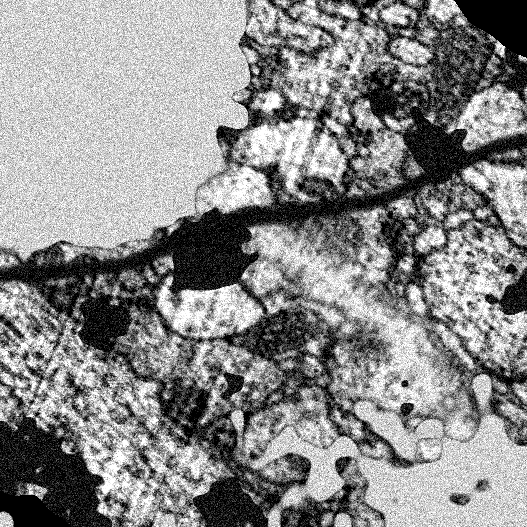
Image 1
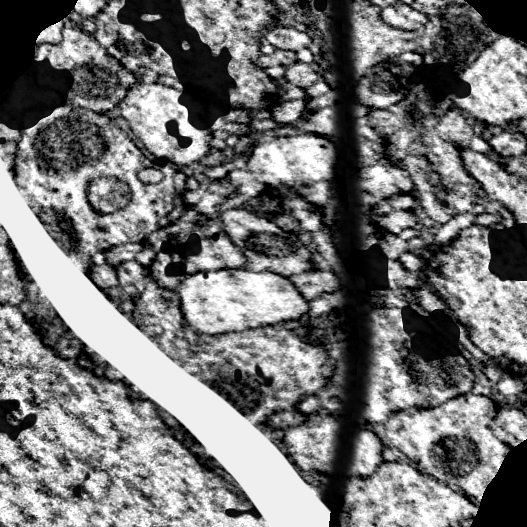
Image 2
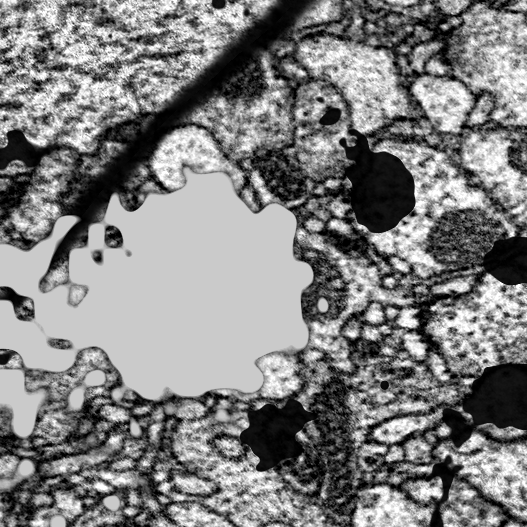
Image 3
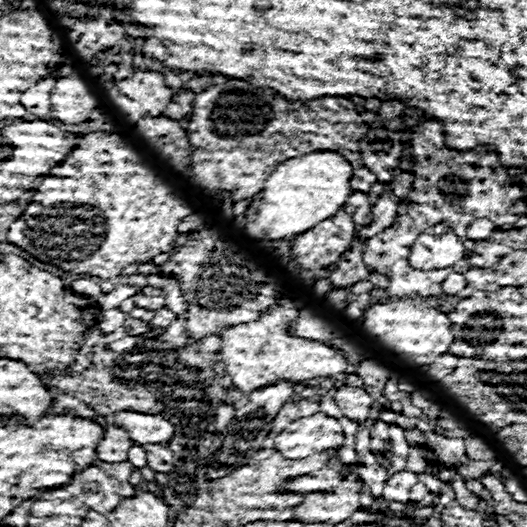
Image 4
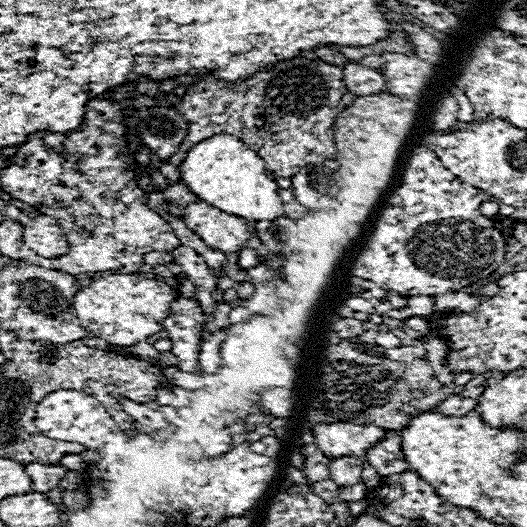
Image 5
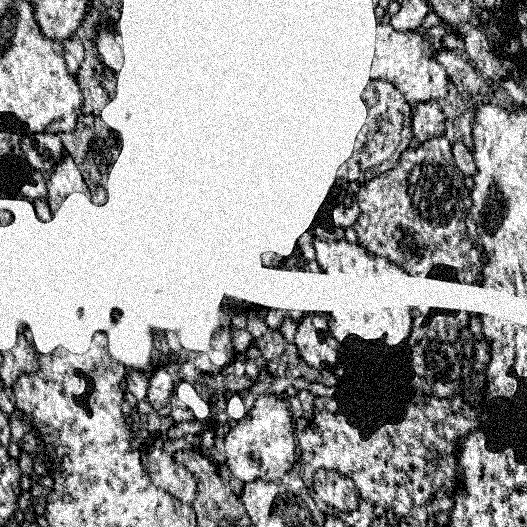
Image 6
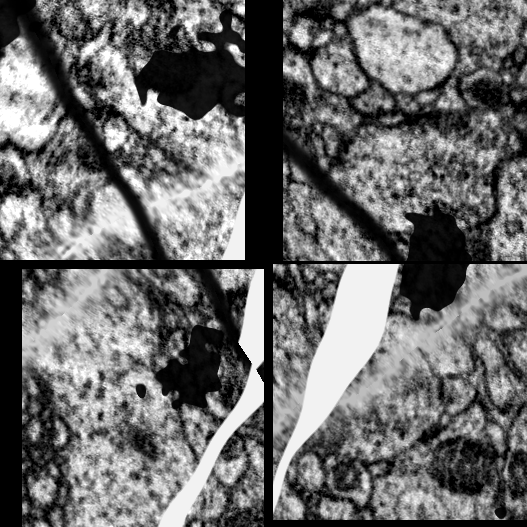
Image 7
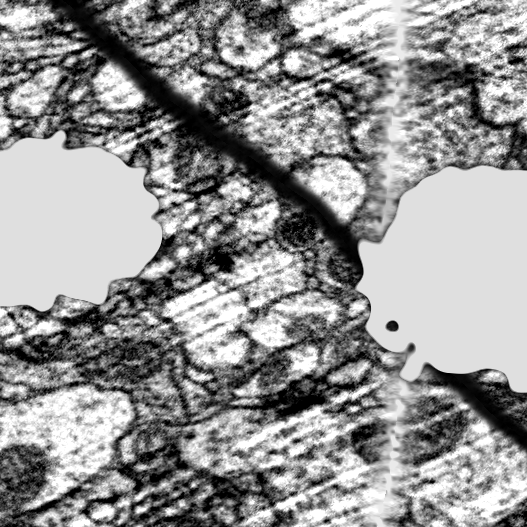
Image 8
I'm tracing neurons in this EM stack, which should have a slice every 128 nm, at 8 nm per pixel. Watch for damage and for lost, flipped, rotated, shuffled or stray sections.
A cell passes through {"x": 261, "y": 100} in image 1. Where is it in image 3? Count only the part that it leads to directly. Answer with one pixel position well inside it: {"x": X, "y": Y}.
{"x": 187, "y": 408}

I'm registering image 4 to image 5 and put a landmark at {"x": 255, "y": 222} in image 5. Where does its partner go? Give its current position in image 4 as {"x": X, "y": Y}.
{"x": 283, "y": 239}

